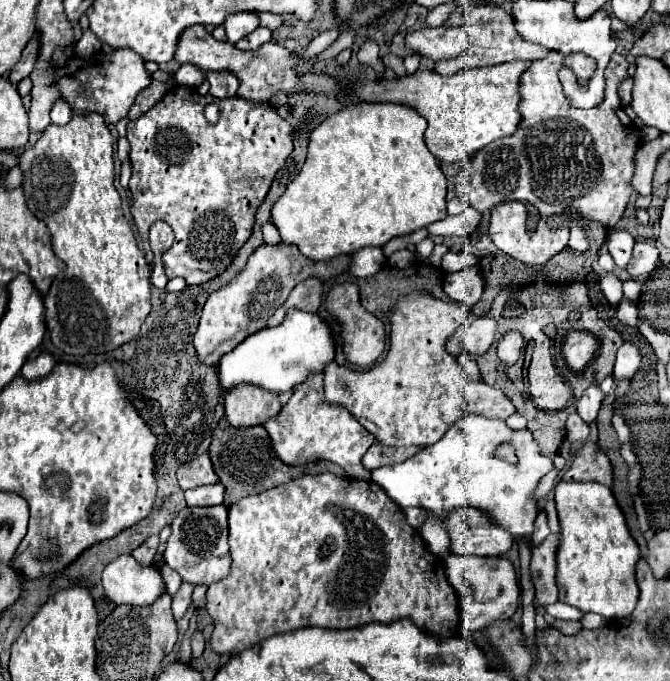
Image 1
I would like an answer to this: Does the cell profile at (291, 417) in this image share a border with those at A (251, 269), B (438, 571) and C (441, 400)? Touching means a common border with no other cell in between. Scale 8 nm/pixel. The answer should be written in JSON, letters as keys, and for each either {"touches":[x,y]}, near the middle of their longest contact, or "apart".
{"A":"apart","B":{"touches":[358,479]},"C":{"touches":[346,410]}}

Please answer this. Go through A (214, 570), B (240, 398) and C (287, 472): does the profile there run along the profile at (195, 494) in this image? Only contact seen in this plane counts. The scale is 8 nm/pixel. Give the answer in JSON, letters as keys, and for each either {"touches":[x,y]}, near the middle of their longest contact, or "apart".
{"A":{"touches":[204,506]},"B":"apart","C":{"touches":[224,491]}}

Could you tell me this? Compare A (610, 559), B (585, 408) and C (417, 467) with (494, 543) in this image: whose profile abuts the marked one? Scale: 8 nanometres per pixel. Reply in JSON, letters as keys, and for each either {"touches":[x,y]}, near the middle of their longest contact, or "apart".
{"A":"apart","B":"apart","C":{"touches":[486,514]}}

